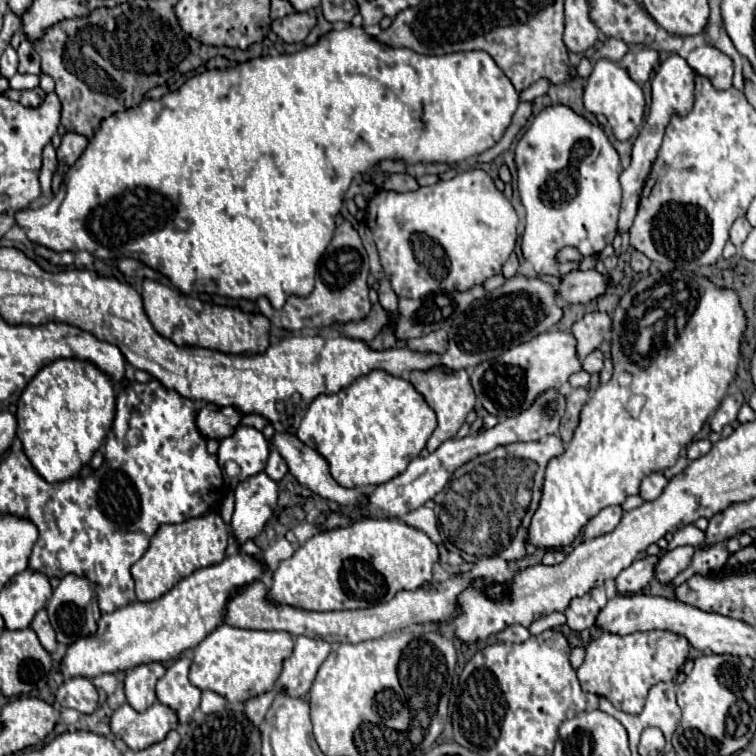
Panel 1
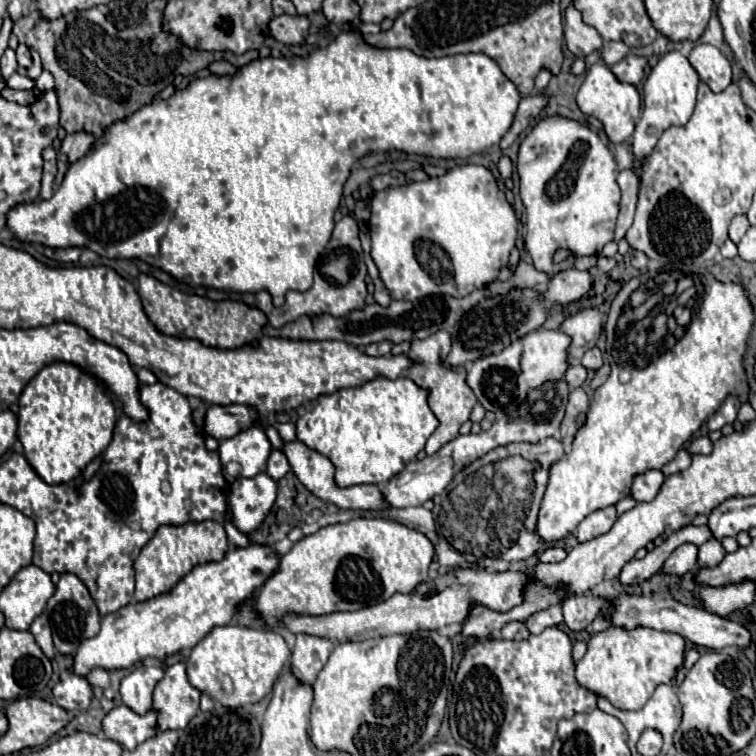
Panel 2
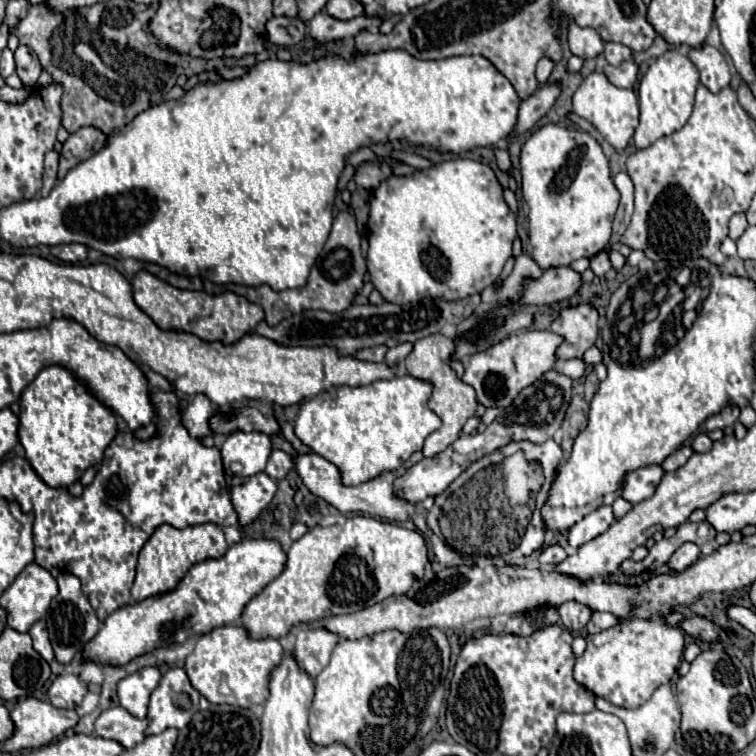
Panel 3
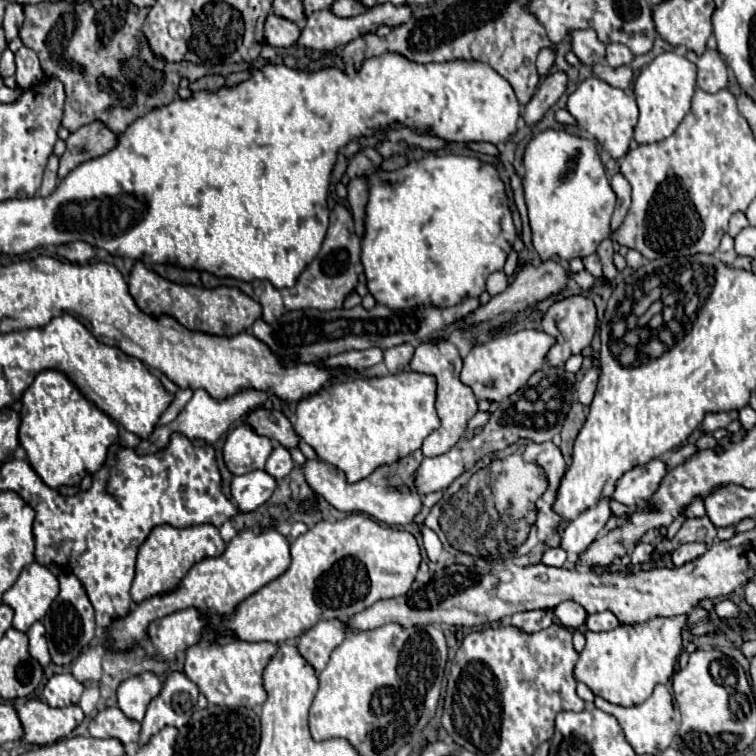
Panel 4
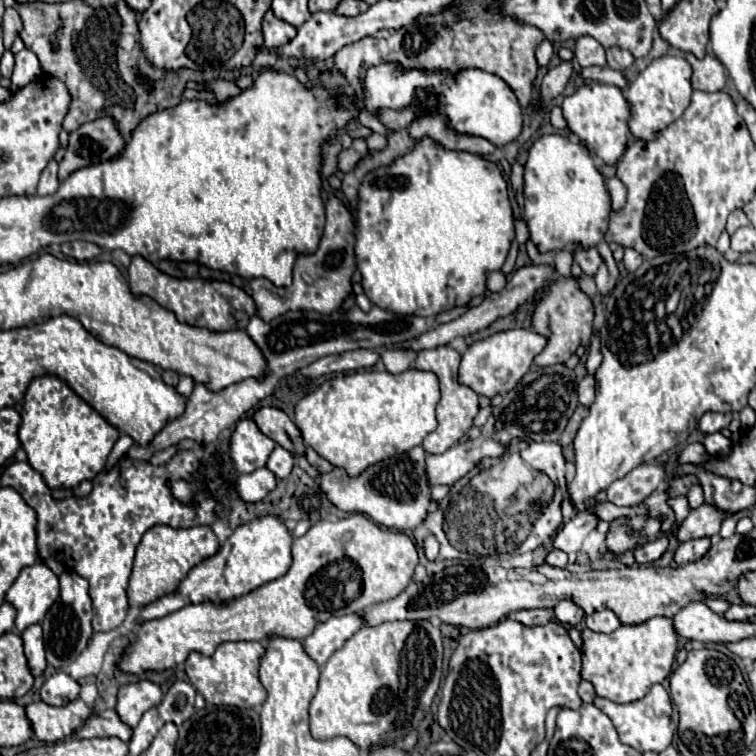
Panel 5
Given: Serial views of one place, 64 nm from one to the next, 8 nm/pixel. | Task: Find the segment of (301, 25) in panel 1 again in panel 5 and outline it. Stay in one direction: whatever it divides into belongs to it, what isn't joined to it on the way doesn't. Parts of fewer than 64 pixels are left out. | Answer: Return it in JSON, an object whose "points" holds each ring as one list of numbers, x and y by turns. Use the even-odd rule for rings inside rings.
{"points":[[272,10,266,12,264,22,262,22,262,30,264,30,264,46,268,50,274,50,274,48,280,48,280,46,288,44,298,32,292,24,276,18]]}

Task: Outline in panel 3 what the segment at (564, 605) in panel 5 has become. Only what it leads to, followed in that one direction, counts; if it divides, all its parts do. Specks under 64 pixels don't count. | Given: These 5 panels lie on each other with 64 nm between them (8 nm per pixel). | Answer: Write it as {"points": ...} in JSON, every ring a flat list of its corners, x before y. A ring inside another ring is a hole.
{"points":[[576,600,564,602,562,606,558,606,558,612,560,612,562,624,574,632,580,632,592,618,592,610,586,604,580,604]]}

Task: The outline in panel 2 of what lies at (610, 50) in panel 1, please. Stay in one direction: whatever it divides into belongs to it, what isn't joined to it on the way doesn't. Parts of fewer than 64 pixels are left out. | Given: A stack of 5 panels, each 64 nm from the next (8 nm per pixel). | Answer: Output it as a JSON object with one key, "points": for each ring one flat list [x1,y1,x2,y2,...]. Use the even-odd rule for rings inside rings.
{"points":[[610,42,608,46,604,46,604,50,602,50,602,58,604,58,604,62,606,64,616,64,618,60,622,60,624,56,627,56,630,48,624,44,623,42]]}

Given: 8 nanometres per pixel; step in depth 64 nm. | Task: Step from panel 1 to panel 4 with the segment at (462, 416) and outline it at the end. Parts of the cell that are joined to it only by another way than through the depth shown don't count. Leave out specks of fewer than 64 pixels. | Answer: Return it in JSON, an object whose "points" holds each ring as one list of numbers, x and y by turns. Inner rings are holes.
{"points":[[422,340,416,346,416,352,410,360,410,370,420,372,420,374,430,374,436,378,436,410,440,416,440,428,434,430,422,444,422,452,424,456,440,456,444,452,448,452,448,448,452,448,464,434,466,430,466,422,478,412,476,406,476,396,472,392,470,386,460,382,460,371,462,370,463,363,459,351,450,342,450,340]]}

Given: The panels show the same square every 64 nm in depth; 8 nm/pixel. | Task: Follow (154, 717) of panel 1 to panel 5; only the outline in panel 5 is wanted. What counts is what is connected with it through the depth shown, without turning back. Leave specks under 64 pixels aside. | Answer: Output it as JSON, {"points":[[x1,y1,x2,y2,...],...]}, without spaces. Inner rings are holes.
{"points":[[104,710,102,714,96,714,84,722,84,726,76,732,80,738,106,738,116,736,122,742,130,742,132,728,120,720,116,710]]}

